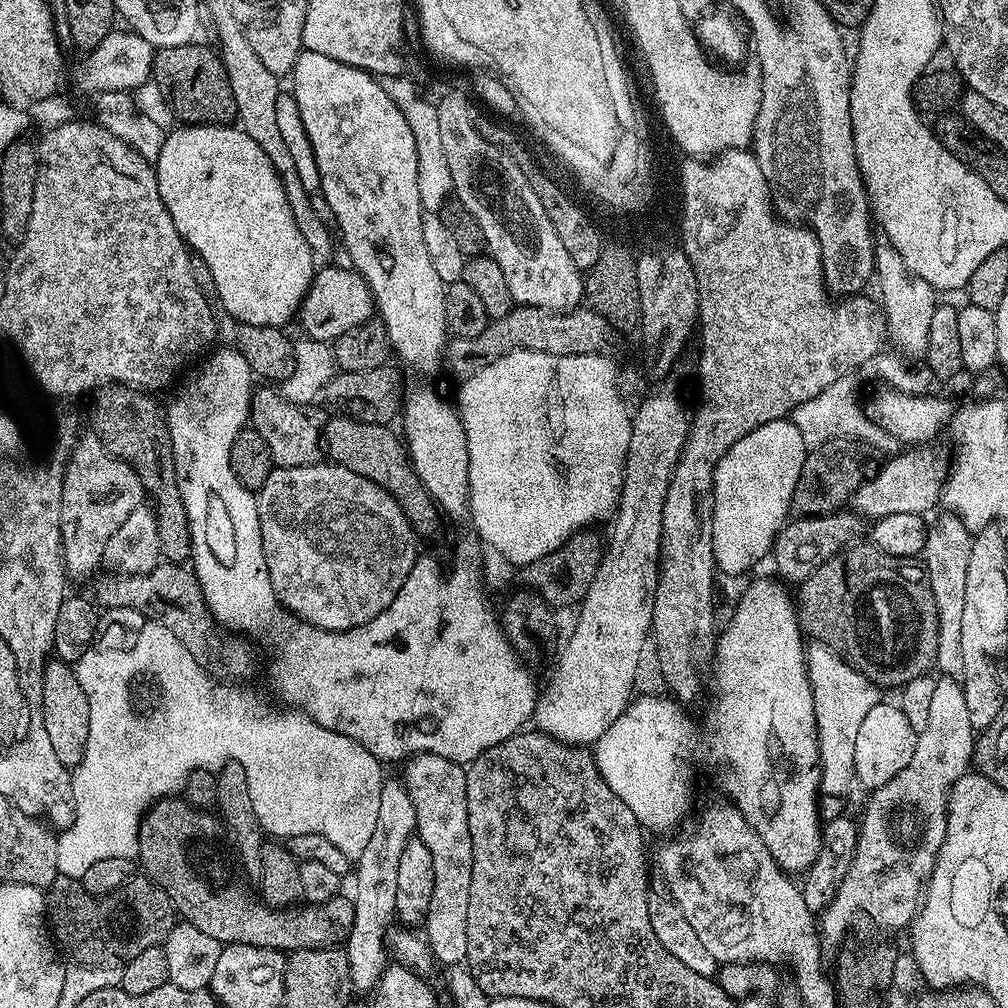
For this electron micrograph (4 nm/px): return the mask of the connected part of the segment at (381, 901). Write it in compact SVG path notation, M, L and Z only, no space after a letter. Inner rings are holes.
M392 778L385 779L384 785L382 786L382 794L378 798L378 823L374 826L374 835L370 838L369 844L366 845L366 850L362 850L362 854L354 862L354 877L356 876L356 896L354 895L354 903L356 905L356 913L354 914L354 926L352 927L352 933L348 935L346 941L346 951L348 953L348 961L350 962L350 984L355 991L357 988L360 992L368 992L368 994L375 993L376 986L380 983L382 974L390 963L390 951L389 945L386 943L386 931L384 932L384 927L386 927L391 920L394 920L394 917L396 916L394 894L398 894L398 858L402 858L402 850L406 847L406 842L413 839L415 830L416 811L414 810L414 802L408 793L408 785L405 784L403 779L400 778L396 778L396 780L392 780Z

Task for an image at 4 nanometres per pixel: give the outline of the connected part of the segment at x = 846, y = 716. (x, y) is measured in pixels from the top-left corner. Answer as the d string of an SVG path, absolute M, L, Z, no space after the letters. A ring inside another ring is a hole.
M809 643L806 648L808 681L814 698L816 733L820 751L820 790L825 797L844 796L856 780L854 745L866 714L882 703L882 689L866 674L851 668L843 658L824 644Z

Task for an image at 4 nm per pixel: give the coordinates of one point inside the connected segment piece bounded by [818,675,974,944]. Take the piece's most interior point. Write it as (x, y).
(898, 840)

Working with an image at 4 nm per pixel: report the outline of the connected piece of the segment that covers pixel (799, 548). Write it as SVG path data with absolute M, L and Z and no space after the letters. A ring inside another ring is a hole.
M839 510L828 515L792 518L785 523L772 544L770 560L776 563L779 575L785 581L799 582L808 577L822 562L834 558L843 548L850 548L865 535L866 524L855 511ZM848 511L848 512L846 512ZM788 579L788 580L787 580Z

